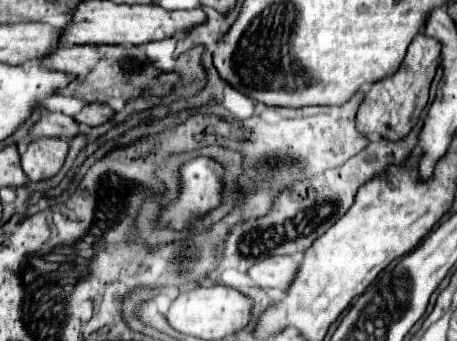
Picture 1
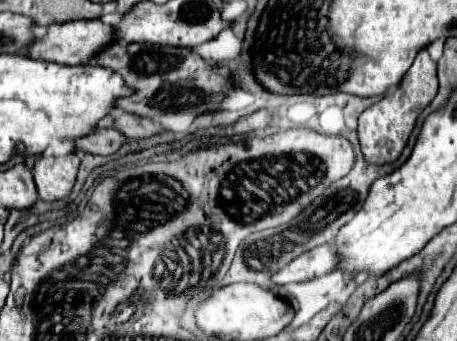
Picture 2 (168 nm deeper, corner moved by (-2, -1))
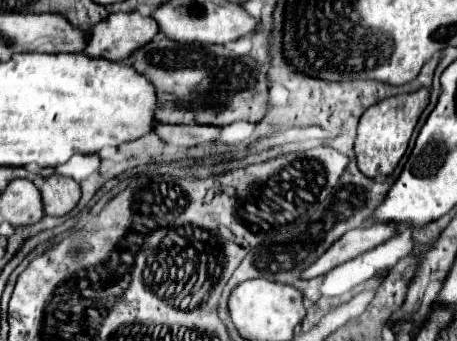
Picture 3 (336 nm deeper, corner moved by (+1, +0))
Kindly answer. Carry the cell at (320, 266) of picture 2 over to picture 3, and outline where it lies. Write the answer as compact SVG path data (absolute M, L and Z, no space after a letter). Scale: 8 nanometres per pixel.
M394 221L390 223L376 223L372 227L362 227L362 229L352 229L348 233L344 233L314 265L310 265L302 277L304 279L312 279L312 277L320 277L326 275L328 271L332 271L334 267L370 251L372 247L388 241L388 237L392 237L394 233L398 233L398 225Z

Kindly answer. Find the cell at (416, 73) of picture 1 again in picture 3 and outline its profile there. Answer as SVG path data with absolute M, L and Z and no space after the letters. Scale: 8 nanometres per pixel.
M420 89L416 93L404 93L404 95L396 95L396 97L388 97L372 107L368 107L364 111L364 115L360 117L360 125L358 125L358 137L354 143L354 153L356 153L356 163L358 169L366 175L366 177L380 177L380 175L390 175L398 161L402 159L408 141L412 137L412 131L422 115L422 111L428 105L428 91Z

